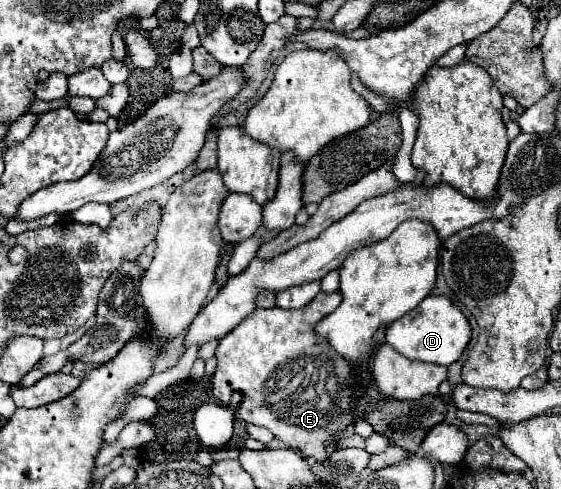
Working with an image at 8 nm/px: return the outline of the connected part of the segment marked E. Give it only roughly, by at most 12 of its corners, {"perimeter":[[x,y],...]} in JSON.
{"perimeter":[[341,294],[257,310],[215,350],[213,394],[303,458],[351,424],[353,368],[315,324]]}

